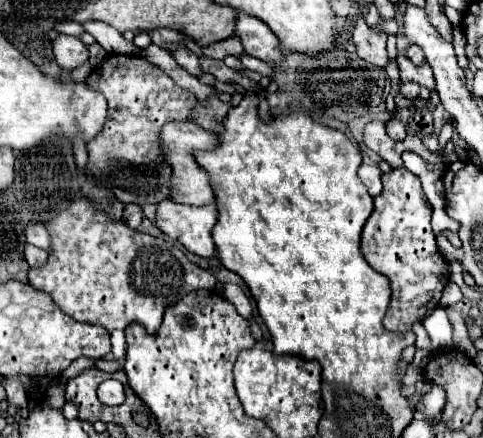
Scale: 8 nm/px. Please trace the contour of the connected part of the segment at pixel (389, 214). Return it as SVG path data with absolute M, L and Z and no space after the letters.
M395 168L389 174L383 174L381 180L383 192L375 198L375 210L363 228L361 252L369 266L391 282L393 294L383 326L391 332L405 332L411 330L413 322L421 322L439 306L441 292L449 282L449 264L435 246L431 208L425 204L419 178L407 168Z

